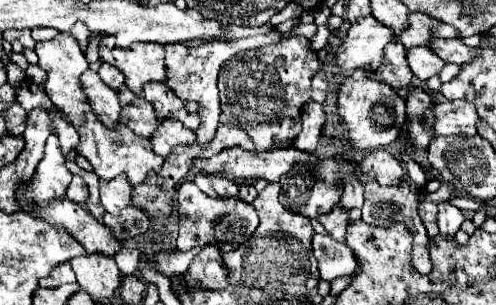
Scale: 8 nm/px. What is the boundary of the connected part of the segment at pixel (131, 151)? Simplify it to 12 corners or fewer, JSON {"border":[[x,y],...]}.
{"border":[[70,33],[36,45],[50,101],[80,133],[80,155],[104,181],[132,185],[162,169],[150,139],[110,129],[80,75],[88,61]]}

